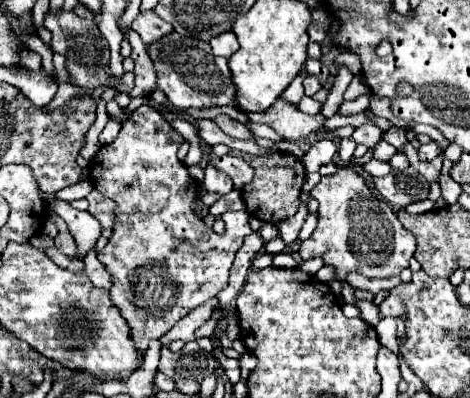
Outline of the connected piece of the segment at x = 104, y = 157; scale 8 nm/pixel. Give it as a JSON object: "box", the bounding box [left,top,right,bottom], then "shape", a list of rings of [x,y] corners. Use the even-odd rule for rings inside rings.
{"box":[90,106,252,356],"shape":[[[140,106],[122,124],[122,130],[116,136],[116,140],[112,144],[102,146],[98,154],[90,160],[90,182],[104,196],[116,202],[116,208],[114,208],[116,222],[112,228],[112,236],[106,248],[98,252],[98,260],[112,274],[110,300],[114,302],[114,306],[118,306],[122,318],[128,322],[130,336],[134,338],[134,346],[138,346],[142,356],[146,354],[150,340],[162,338],[178,320],[182,320],[198,304],[214,298],[228,284],[228,272],[234,262],[234,256],[240,250],[244,236],[252,232],[248,226],[250,214],[246,210],[226,214],[224,236],[208,228],[192,212],[192,206],[196,204],[196,198],[198,198],[198,182],[188,174],[186,166],[176,156],[182,142],[184,138],[160,116],[160,112],[156,112],[150,106]],[[146,260],[152,260],[152,280],[140,280],[140,282],[144,284],[146,296],[148,292],[152,292],[152,296],[160,294],[160,298],[136,298],[138,284],[132,284],[128,278],[130,274],[136,274],[146,264]]]}

